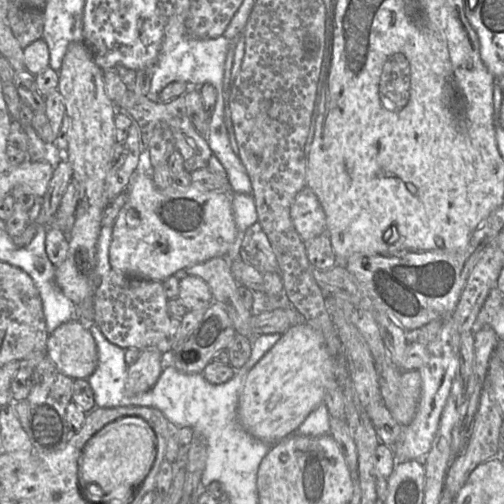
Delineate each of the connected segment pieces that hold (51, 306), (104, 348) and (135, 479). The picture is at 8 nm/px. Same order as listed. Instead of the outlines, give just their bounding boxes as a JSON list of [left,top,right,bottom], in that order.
[[29,261,78,333],[87,323,135,408],[79,417,157,502]]

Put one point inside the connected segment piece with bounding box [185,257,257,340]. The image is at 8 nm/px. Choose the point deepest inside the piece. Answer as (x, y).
(216, 272)

